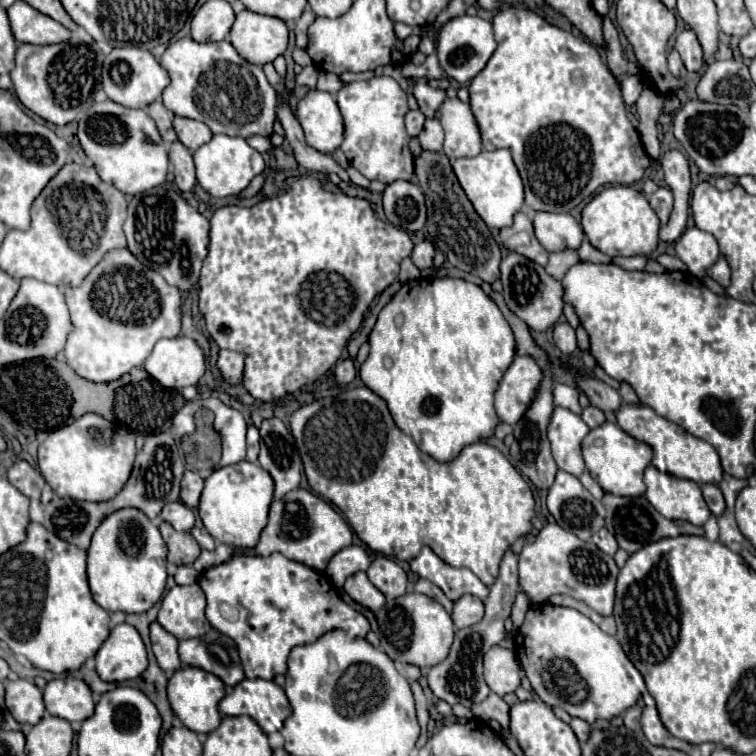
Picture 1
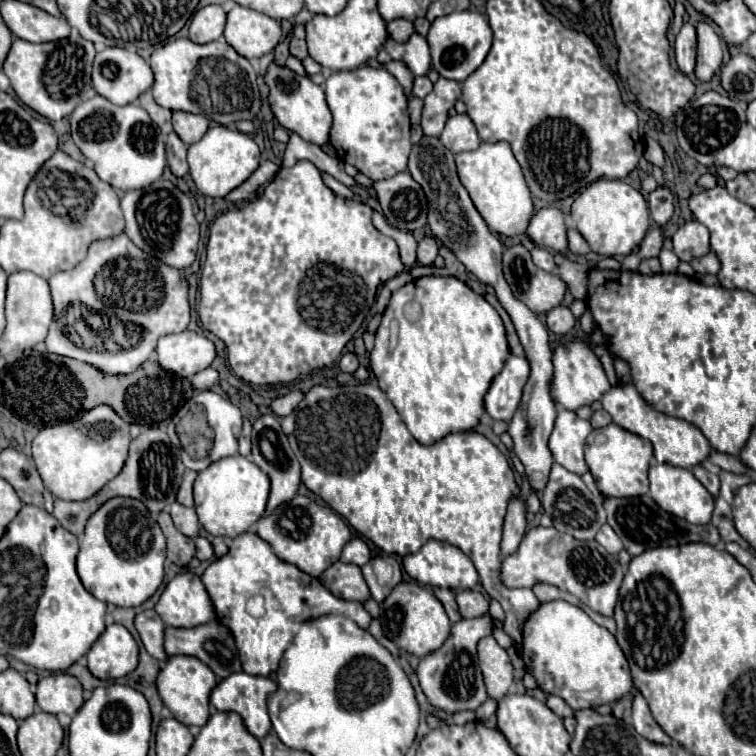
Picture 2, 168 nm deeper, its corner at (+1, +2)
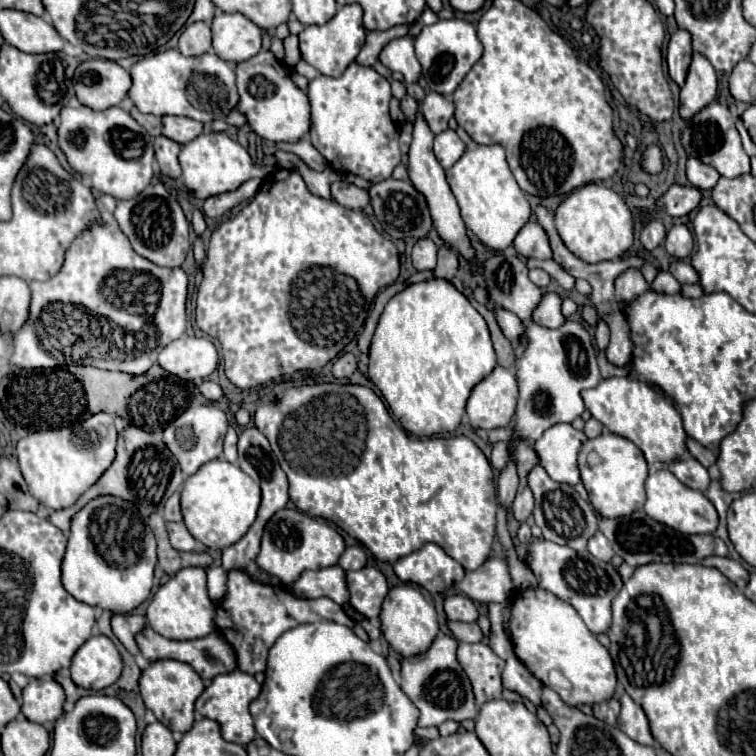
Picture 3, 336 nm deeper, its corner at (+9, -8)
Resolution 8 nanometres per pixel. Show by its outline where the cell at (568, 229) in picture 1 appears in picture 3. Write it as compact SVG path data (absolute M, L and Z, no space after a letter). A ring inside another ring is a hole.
M527 222L517 238L513 240L513 248L517 250L519 256L525 258L537 258L537 260L549 260L551 248L549 248L549 238L543 230L543 226L539 226L539 222Z

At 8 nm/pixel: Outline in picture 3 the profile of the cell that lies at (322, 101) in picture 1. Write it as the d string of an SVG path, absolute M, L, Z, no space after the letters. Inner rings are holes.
M259 52L255 58L249 58L247 62L237 64L237 88L239 88L239 108L245 112L247 122L253 132L257 132L261 138L269 142L299 142L305 136L309 136L311 130L311 108L309 108L309 98L303 90L299 90L293 80L289 78L289 70L285 64L281 64L271 52Z

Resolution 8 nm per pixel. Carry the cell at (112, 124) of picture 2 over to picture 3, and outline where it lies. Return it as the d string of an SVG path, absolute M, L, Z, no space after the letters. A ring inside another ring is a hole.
M87 106L63 108L59 126L59 146L69 166L89 180L91 188L109 194L115 200L127 200L141 194L153 178L153 138L125 110L113 106L95 112Z

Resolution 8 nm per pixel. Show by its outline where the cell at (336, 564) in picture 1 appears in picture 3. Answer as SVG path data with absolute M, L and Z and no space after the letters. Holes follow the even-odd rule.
M349 546L341 554L341 558L339 558L339 566L345 572L349 572L349 570L361 570L365 566L365 560L367 560L367 556L365 556L365 550L361 546Z

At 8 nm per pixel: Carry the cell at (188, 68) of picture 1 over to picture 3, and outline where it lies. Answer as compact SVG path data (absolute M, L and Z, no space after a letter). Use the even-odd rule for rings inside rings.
M167 49L143 56L131 68L133 86L129 98L141 112L155 116L185 116L203 124L213 120L225 120L239 104L239 92L235 84L235 70L217 54L207 52L203 56L187 58L176 49Z

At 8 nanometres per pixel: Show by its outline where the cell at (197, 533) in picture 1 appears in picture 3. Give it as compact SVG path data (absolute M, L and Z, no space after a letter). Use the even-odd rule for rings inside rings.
M189 566L179 570L167 584L163 584L155 592L147 608L149 626L161 636L171 640L193 640L211 634L215 630L213 616L215 616L215 606L207 594L207 576L205 570L199 566Z

